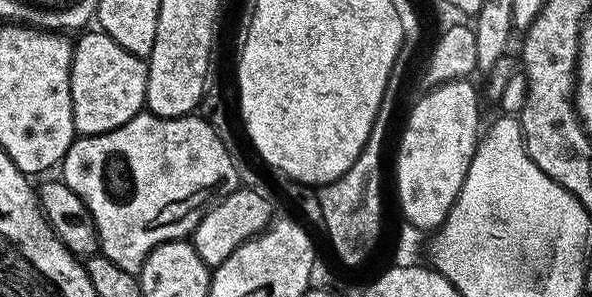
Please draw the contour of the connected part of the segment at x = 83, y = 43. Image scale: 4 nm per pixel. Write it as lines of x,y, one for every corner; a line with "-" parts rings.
102,31
84,32
76,40
72,59
72,120
78,136
110,132
140,114
146,106
148,62
127,53
110,35

